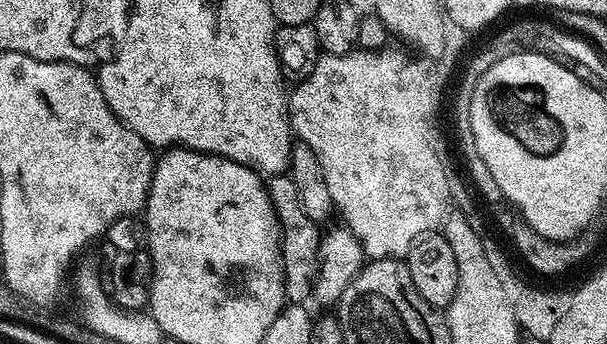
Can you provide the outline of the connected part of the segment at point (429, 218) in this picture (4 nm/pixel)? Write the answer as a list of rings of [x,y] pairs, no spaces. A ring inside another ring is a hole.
[[[393,47],[377,51],[355,51],[344,55],[331,53],[319,56],[316,67],[308,79],[297,82],[289,90],[288,108],[290,110],[290,128],[297,140],[308,143],[312,151],[316,151],[316,159],[320,159],[320,167],[324,170],[324,183],[328,183],[328,195],[332,195],[332,203],[341,213],[345,228],[354,234],[362,245],[365,256],[370,259],[392,257],[405,258],[410,248],[419,237],[427,236],[431,231],[439,228],[438,224],[447,216],[446,200],[452,197],[452,191],[446,188],[443,181],[442,166],[434,165],[434,155],[428,155],[428,139],[424,137],[424,69],[418,62],[418,57],[409,57],[406,53],[397,53]]]

